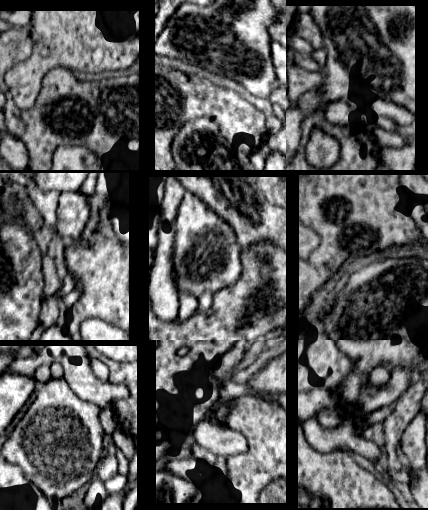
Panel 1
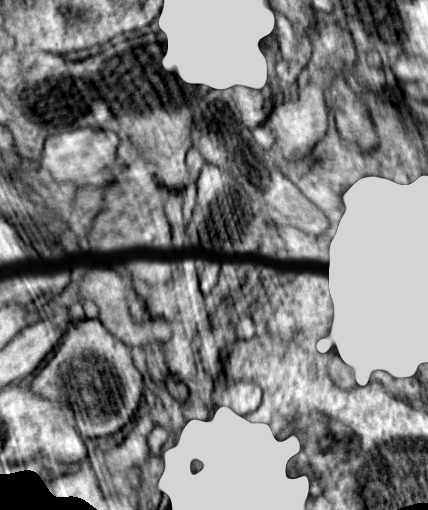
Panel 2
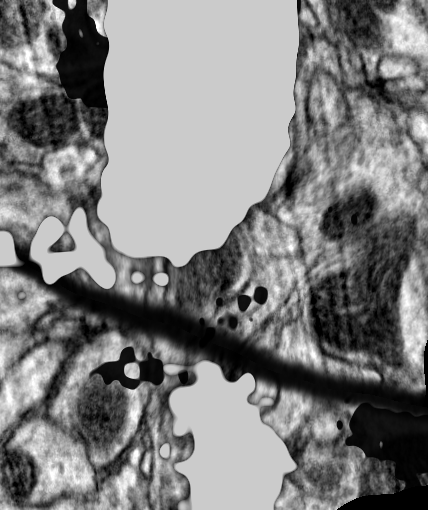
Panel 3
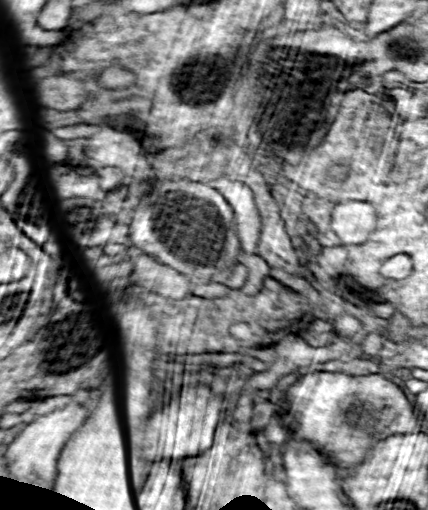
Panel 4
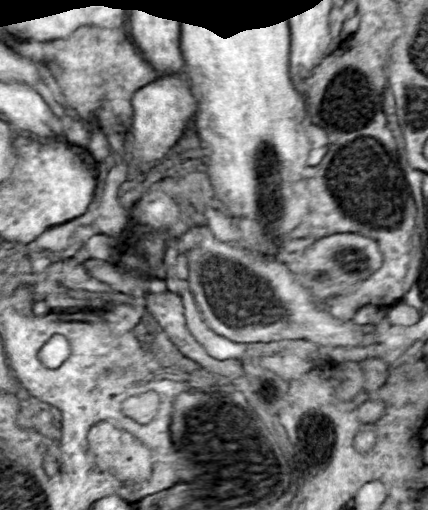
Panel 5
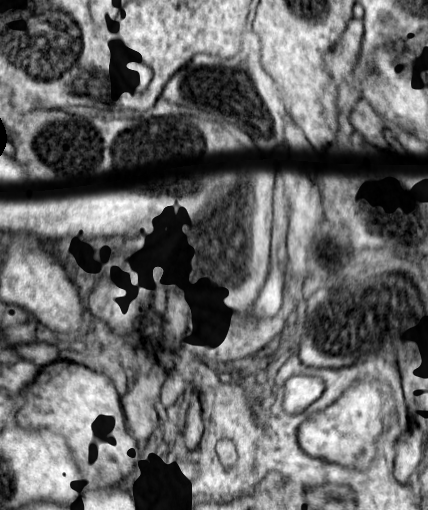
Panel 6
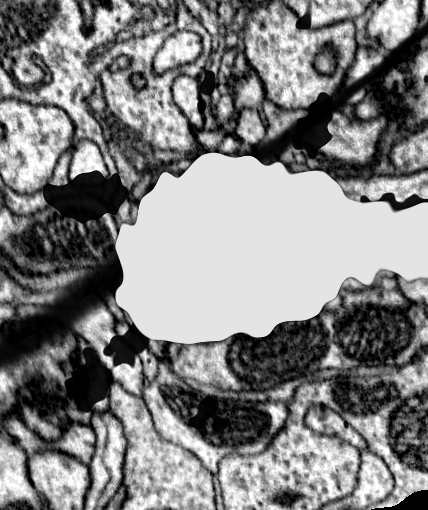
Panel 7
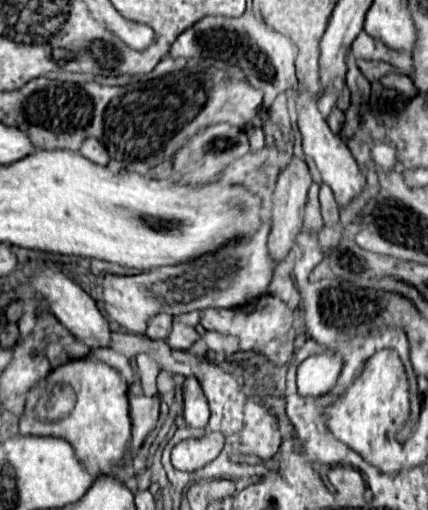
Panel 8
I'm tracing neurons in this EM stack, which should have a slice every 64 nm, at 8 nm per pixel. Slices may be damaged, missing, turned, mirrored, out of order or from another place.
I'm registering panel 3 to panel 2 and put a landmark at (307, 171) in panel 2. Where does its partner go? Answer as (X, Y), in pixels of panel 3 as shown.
(284, 198)

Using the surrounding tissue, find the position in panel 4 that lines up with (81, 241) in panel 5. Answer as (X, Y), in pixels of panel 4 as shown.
(328, 348)

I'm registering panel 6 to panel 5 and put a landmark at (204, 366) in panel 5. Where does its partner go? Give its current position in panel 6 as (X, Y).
(280, 329)

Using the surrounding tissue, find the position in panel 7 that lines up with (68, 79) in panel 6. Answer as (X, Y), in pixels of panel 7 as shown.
(393, 400)

